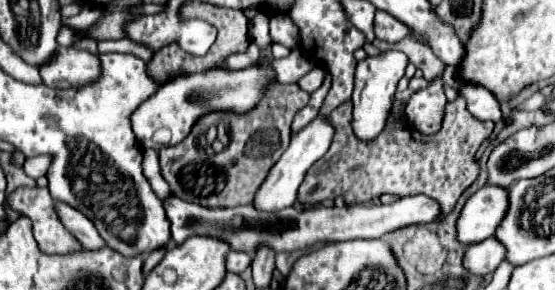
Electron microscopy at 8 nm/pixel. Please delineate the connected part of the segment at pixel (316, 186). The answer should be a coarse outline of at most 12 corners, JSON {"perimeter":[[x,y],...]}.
{"perimeter":[[462,96],[432,136],[392,126],[356,140],[350,102],[298,200],[424,194],[442,222],[478,178],[494,130]]}

